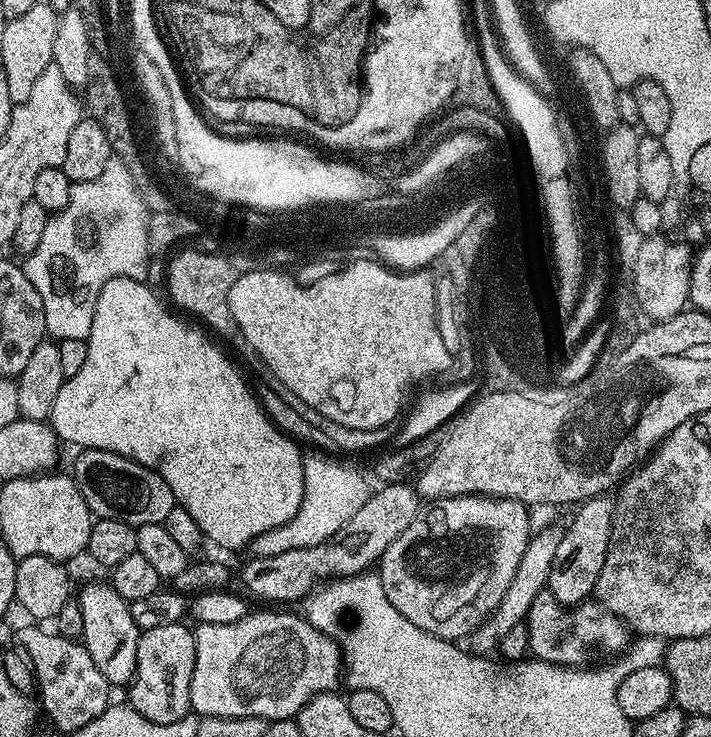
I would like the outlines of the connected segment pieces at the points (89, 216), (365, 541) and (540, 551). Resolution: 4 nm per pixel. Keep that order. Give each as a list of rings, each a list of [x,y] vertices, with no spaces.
[[[118,159],[106,162],[106,167],[98,178],[90,178],[90,182],[73,184],[70,196],[64,209],[49,215],[46,230],[42,230],[42,239],[38,246],[27,253],[22,267],[24,273],[34,282],[34,290],[42,298],[42,310],[46,314],[45,333],[59,342],[78,338],[87,340],[90,326],[94,322],[94,306],[98,302],[98,294],[106,282],[114,278],[130,278],[144,280],[147,277],[150,255],[147,252],[147,222],[150,212],[146,203],[135,188],[134,178],[129,170]]]
[[[411,483],[385,484],[377,489],[369,495],[362,510],[343,524],[331,540],[310,548],[286,550],[286,554],[248,558],[240,572],[239,587],[253,601],[266,600],[270,606],[292,606],[295,600],[303,601],[325,582],[367,573],[371,569],[368,567],[379,561],[386,546],[390,546],[422,510],[421,497]]]
[[[548,524],[540,533],[533,535],[526,546],[526,554],[522,554],[522,562],[518,562],[518,570],[514,570],[514,582],[510,582],[510,590],[502,594],[502,602],[477,627],[470,637],[471,651],[476,654],[492,654],[499,649],[502,638],[513,626],[525,623],[534,598],[548,587],[550,570],[554,562],[554,553],[558,551],[558,542],[562,542],[564,528],[561,525]]]

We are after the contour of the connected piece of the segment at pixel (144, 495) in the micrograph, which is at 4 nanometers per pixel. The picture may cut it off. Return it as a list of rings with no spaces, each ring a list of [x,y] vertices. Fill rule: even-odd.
[[[85,448],[75,454],[76,461],[72,464],[70,475],[76,481],[82,498],[86,498],[86,506],[91,510],[93,517],[101,520],[114,518],[118,522],[126,522],[133,526],[163,524],[166,514],[170,514],[170,510],[178,507],[170,486],[166,486],[166,482],[153,468],[147,468],[130,458],[97,448]]]

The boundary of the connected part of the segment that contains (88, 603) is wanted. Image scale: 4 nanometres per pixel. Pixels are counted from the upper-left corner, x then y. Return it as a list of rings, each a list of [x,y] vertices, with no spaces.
[[[111,583],[88,584],[78,592],[78,601],[82,612],[82,643],[90,650],[90,658],[94,658],[94,666],[102,670],[109,685],[127,686],[136,677],[138,662],[138,642],[140,627],[134,622],[129,601],[124,600]]]

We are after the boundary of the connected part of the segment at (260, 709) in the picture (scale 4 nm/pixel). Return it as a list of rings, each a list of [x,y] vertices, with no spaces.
[[[266,610],[270,612],[249,611],[238,622],[229,622],[227,626],[210,626],[209,624],[196,624],[194,631],[196,634],[196,658],[194,660],[194,678],[190,682],[190,702],[192,703],[192,712],[197,717],[206,716],[257,716],[266,721],[273,720],[291,720],[296,717],[314,698],[323,692],[331,692],[339,685],[342,680],[342,649],[336,641],[330,639],[326,634],[322,634],[315,626],[304,619],[303,615],[292,613],[292,610]]]

